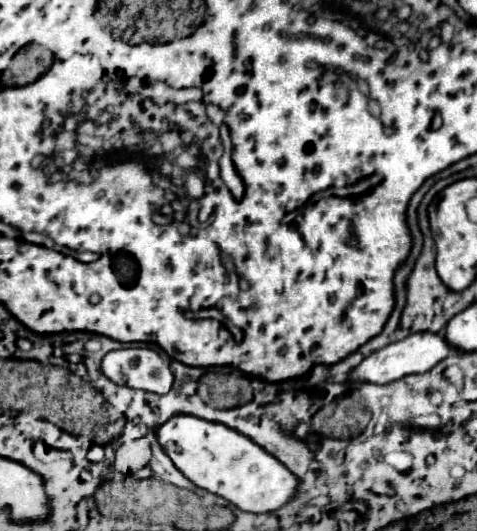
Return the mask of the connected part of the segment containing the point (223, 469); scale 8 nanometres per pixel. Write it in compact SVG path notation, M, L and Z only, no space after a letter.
M173 415L155 429L155 435L163 451L189 481L209 493L221 495L241 511L271 513L293 497L299 483L273 455L223 423L205 421L195 415Z

